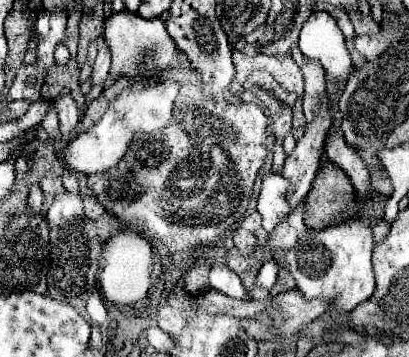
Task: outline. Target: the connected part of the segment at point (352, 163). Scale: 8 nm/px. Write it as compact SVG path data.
M330 136L324 150L326 150L328 160L346 172L356 194L364 196L364 198L370 196L370 192L372 192L370 174L368 174L364 160L356 154L356 150L348 148L348 144L344 144L344 140L338 136Z

